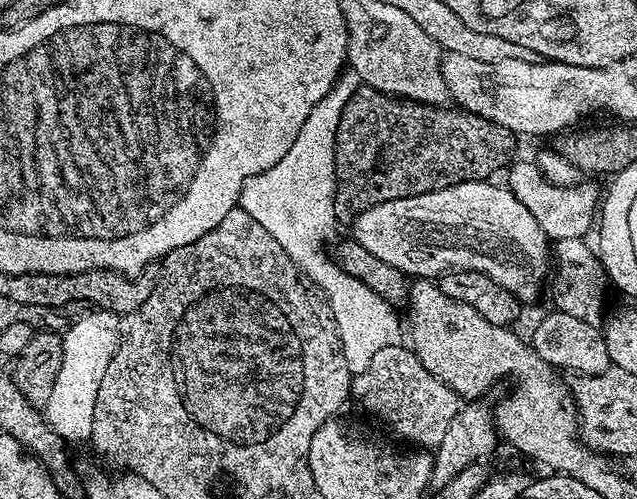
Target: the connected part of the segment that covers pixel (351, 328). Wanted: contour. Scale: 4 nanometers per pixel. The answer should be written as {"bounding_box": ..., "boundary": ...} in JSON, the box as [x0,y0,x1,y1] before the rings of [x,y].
{"bounding_box":[239,70,403,374],"boundary":[[[352,70],[342,71],[333,83],[333,89],[314,106],[311,114],[307,114],[307,122],[303,122],[303,130],[299,130],[299,138],[295,138],[291,150],[287,150],[287,154],[283,154],[283,158],[279,158],[279,162],[275,166],[271,166],[271,170],[263,170],[250,178],[241,187],[239,201],[239,206],[243,211],[251,214],[251,218],[255,218],[255,222],[259,222],[259,226],[263,226],[263,230],[267,230],[271,234],[271,238],[275,238],[275,242],[279,242],[279,246],[283,246],[283,250],[287,250],[290,258],[297,263],[297,267],[318,288],[328,289],[329,276],[331,279],[337,280],[333,284],[333,296],[331,295],[333,321],[337,323],[341,349],[347,358],[349,371],[353,374],[367,370],[367,362],[371,362],[371,358],[375,358],[375,354],[379,354],[379,350],[383,350],[383,346],[401,344],[403,340],[403,324],[402,321],[401,324],[397,321],[397,316],[393,313],[396,312],[394,305],[390,304],[388,300],[384,300],[379,294],[375,294],[375,290],[368,288],[362,280],[351,278],[336,266],[331,267],[330,257],[328,260],[324,256],[325,239],[328,238],[333,224],[338,223],[333,209],[333,193],[337,183],[335,162],[333,161],[335,134],[343,106],[349,101],[350,96],[357,93],[358,87],[359,81],[355,73]]]}

